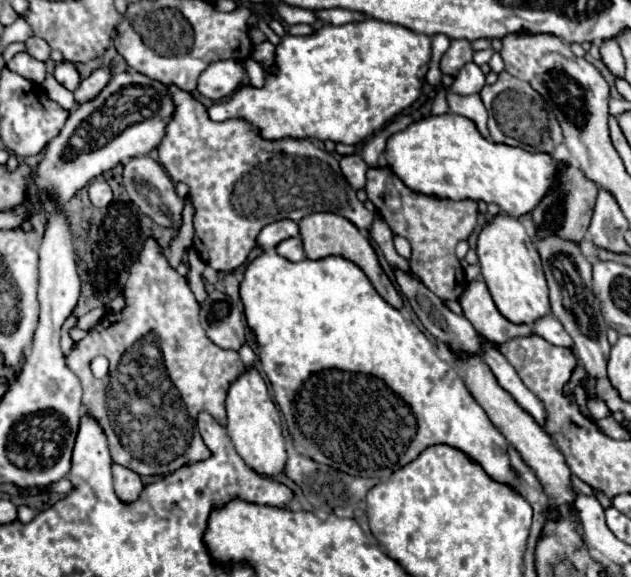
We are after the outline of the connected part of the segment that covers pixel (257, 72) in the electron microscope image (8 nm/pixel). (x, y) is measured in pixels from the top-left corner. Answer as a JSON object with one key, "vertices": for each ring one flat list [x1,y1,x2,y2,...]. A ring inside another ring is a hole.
{"vertices":[[247,58,247,60,243,62,243,66,245,66,247,74,249,74,251,84,253,84,253,86,263,86,263,78,265,78,263,66,261,66,257,60,253,60,253,58]]}

